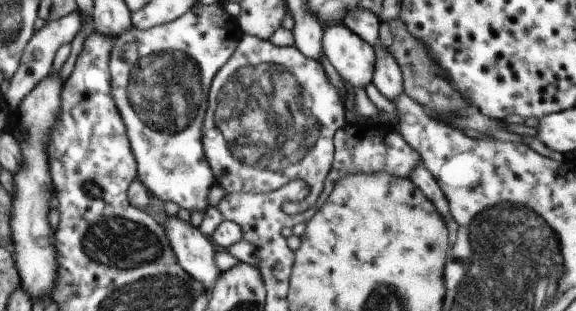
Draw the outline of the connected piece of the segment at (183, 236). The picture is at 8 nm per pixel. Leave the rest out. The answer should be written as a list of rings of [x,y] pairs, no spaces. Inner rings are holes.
[[[168,216],[164,230],[172,242],[180,266],[194,280],[203,283],[206,290],[211,290],[222,274],[215,263],[218,248],[213,241],[178,216]]]

